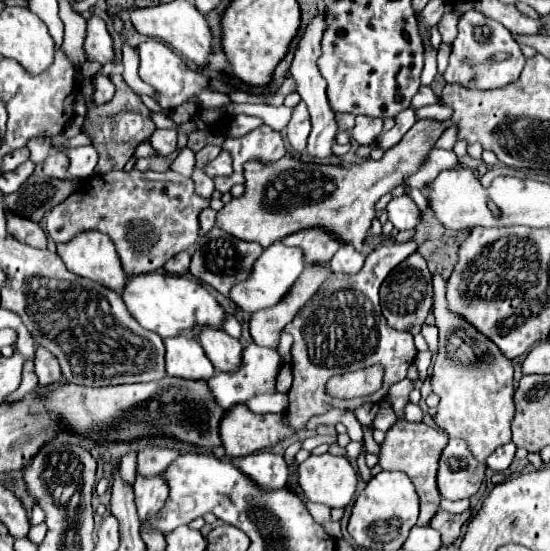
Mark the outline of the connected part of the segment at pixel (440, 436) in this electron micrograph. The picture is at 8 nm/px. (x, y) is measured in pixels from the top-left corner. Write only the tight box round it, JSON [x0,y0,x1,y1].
[378,379,449,525]

